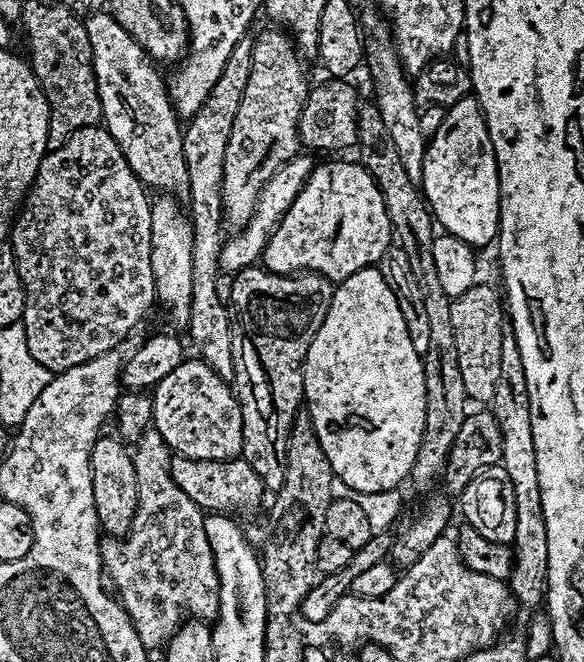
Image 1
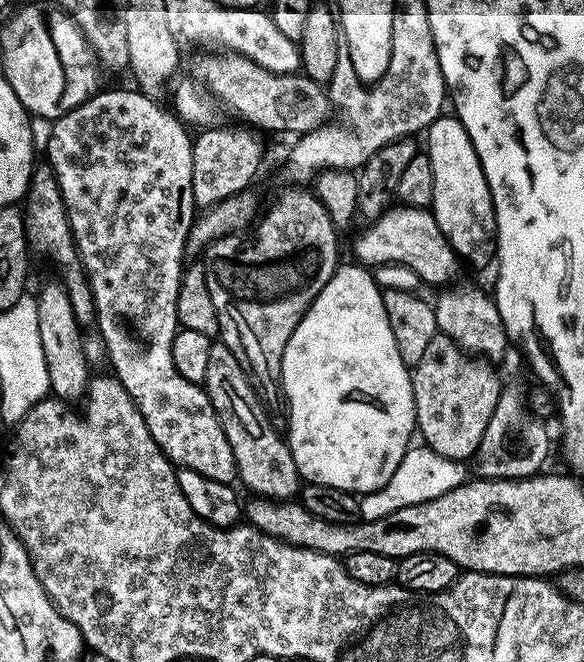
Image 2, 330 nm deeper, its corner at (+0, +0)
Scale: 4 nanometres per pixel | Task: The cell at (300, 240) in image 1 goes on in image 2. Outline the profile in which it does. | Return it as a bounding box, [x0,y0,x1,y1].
[355,207,458,285]

